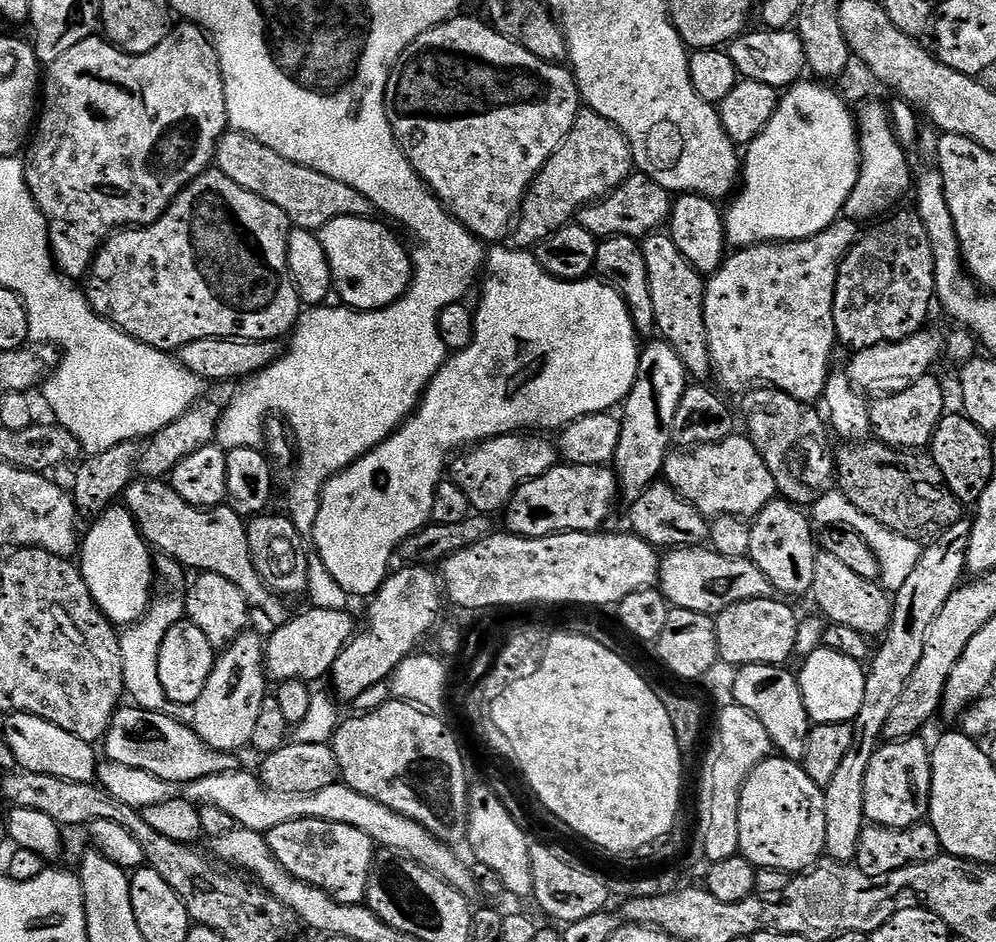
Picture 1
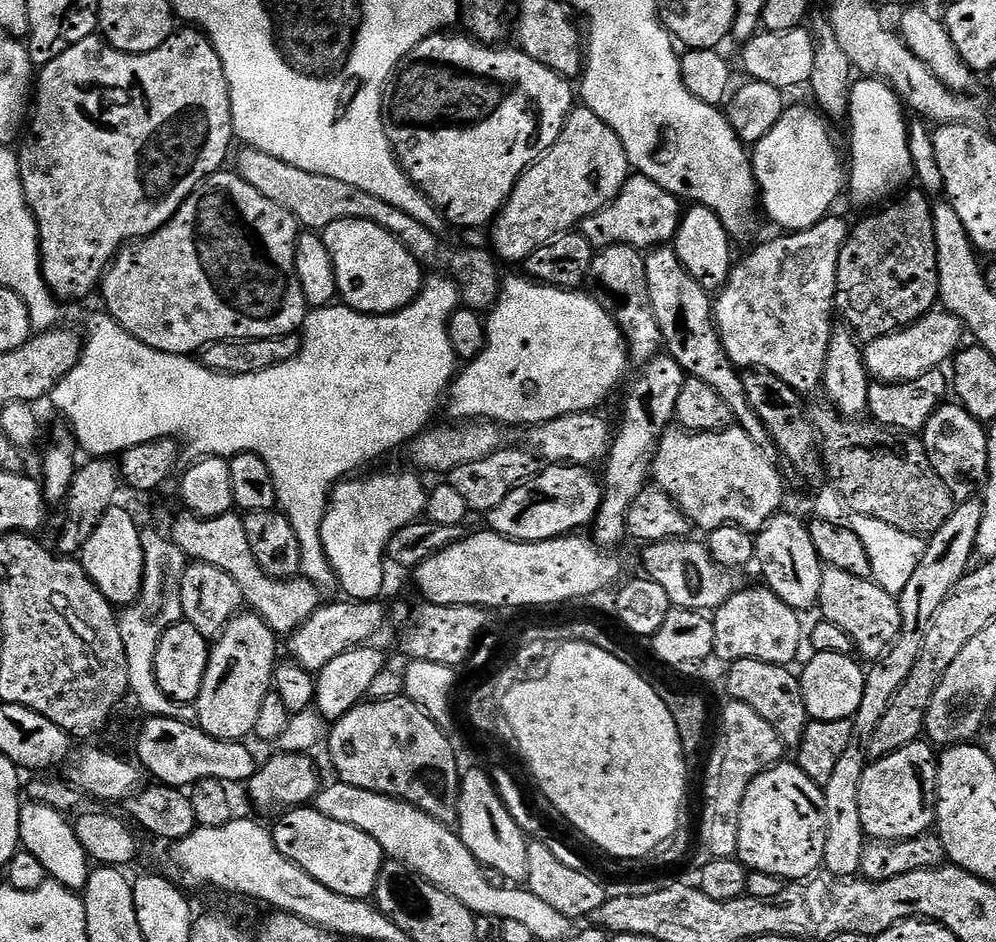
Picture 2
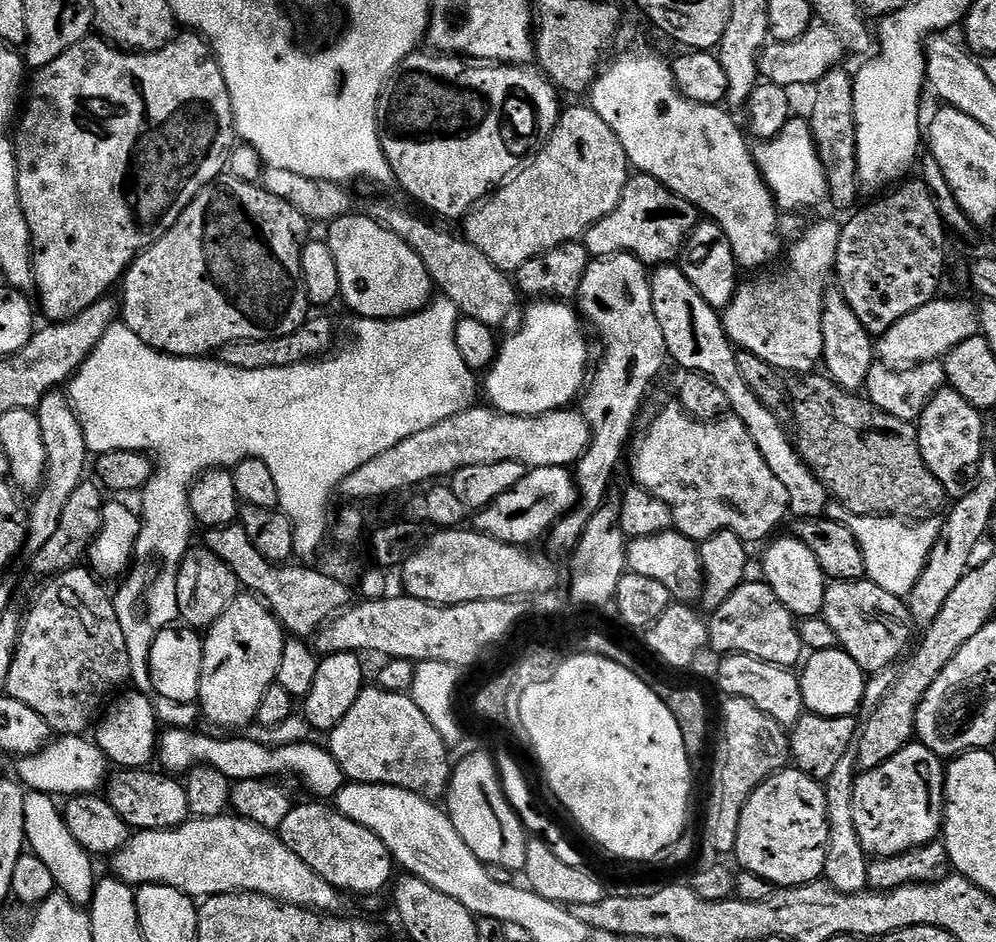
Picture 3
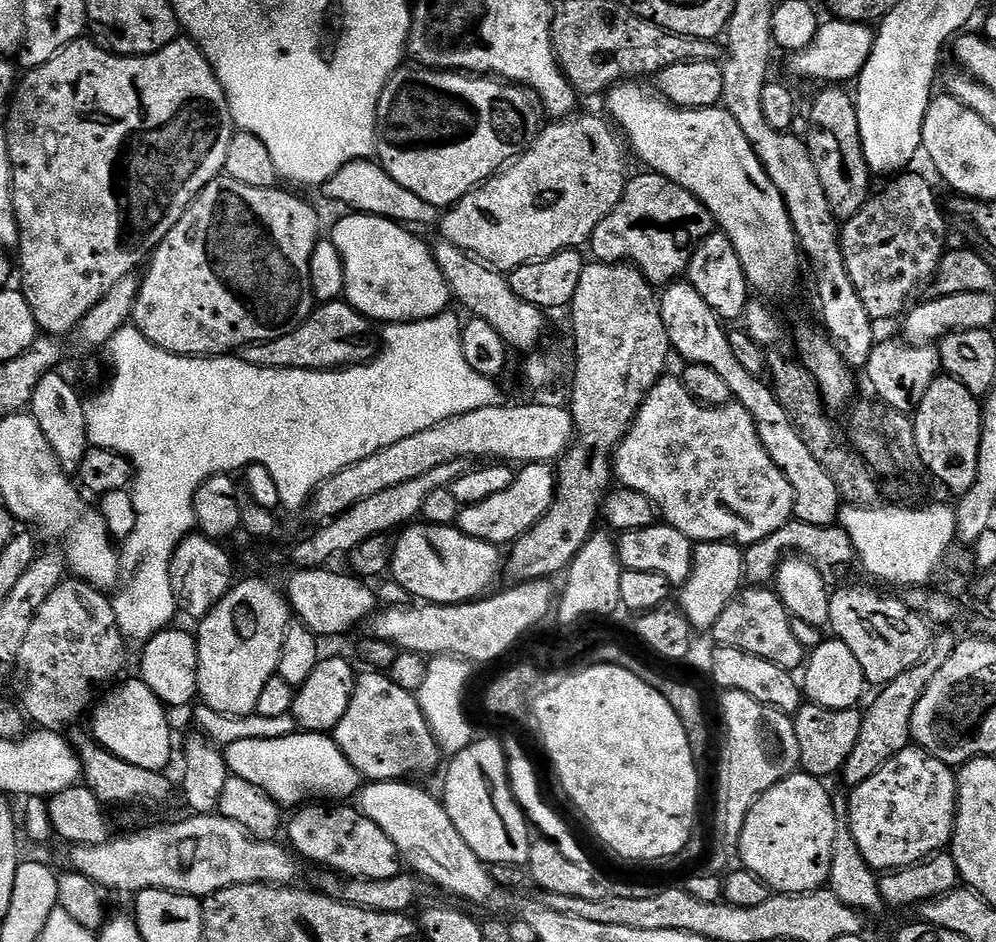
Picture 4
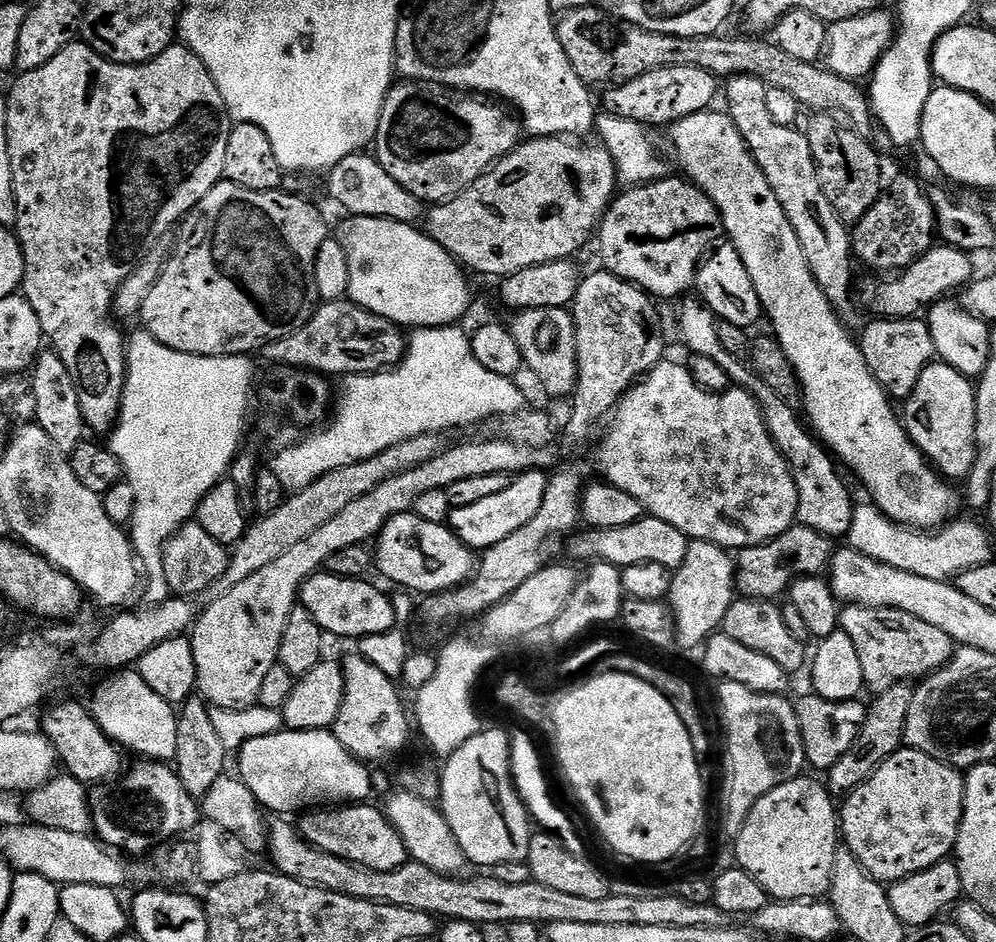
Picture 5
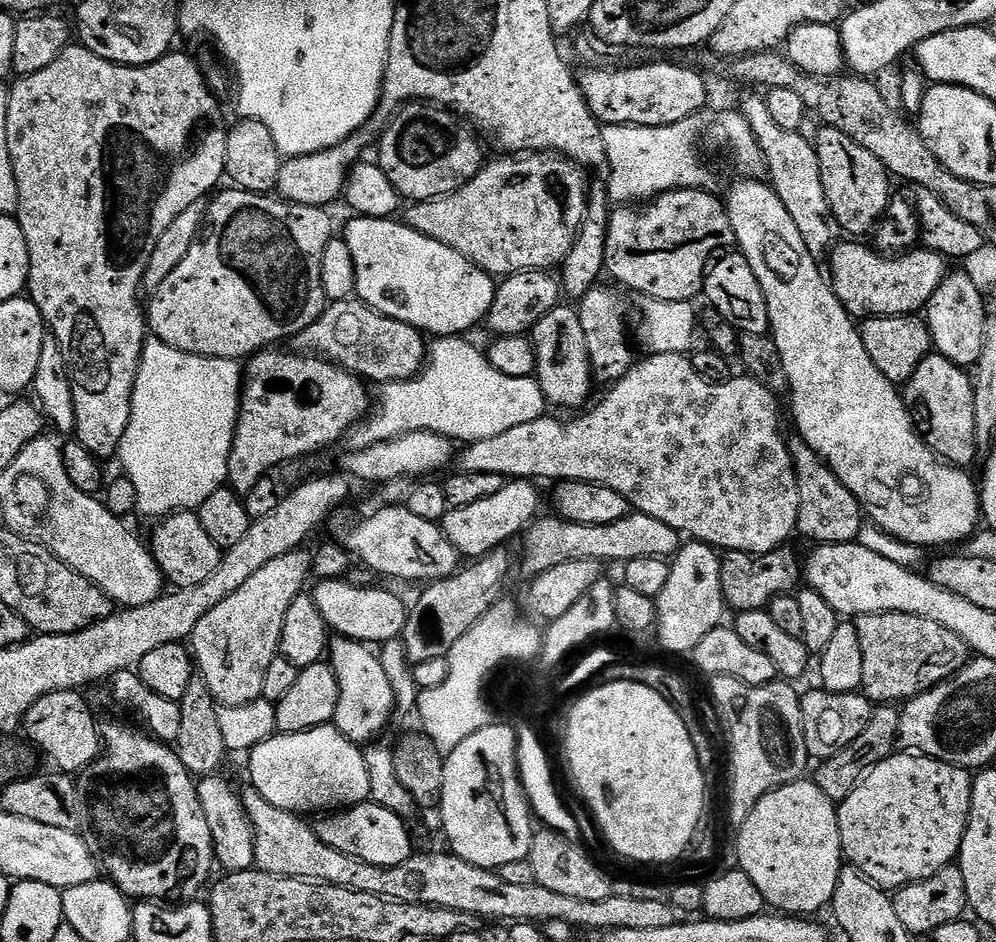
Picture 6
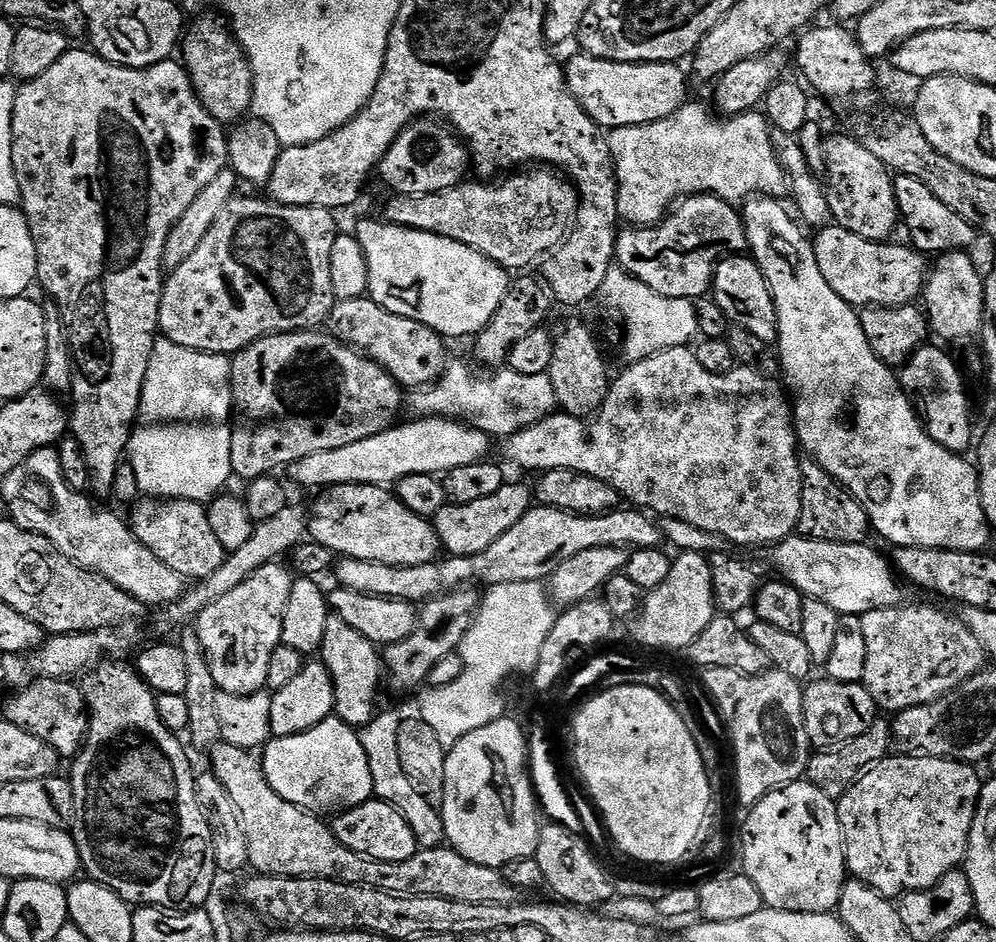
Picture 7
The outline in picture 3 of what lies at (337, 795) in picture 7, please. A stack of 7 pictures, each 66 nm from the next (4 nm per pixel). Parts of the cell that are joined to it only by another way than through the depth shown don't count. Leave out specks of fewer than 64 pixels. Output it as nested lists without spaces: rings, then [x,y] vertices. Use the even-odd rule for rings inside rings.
[[[168,728],[158,740],[158,760],[172,774],[187,773],[189,770],[203,766],[221,771],[231,782],[238,780],[262,780],[279,777],[279,772],[293,772],[296,776],[308,780],[308,788],[316,798],[334,798],[338,790],[344,787],[346,777],[338,762],[332,757],[327,747],[305,742],[286,745],[281,748],[267,748],[247,738],[241,740],[215,740],[212,736],[203,736],[197,730],[186,728]]]

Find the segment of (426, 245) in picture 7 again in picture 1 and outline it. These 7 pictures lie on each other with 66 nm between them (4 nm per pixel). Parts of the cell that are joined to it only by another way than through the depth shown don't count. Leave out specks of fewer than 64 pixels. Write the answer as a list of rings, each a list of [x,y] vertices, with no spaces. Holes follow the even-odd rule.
[[[347,216],[326,222],[318,235],[326,258],[330,258],[332,286],[335,295],[341,296],[349,309],[357,312],[373,312],[393,304],[404,296],[412,281],[412,257],[409,249],[376,218]]]

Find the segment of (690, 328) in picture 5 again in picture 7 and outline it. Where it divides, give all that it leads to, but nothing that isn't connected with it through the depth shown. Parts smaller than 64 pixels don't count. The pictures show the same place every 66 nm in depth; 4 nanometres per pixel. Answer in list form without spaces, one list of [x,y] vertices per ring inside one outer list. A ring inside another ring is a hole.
[[[811,458],[801,459],[800,473],[804,481],[802,482],[802,514],[798,525],[799,535],[814,538],[818,542],[865,543],[870,536],[870,525],[863,506],[833,476],[826,474],[826,470],[822,470],[822,466],[818,466],[815,460]]]

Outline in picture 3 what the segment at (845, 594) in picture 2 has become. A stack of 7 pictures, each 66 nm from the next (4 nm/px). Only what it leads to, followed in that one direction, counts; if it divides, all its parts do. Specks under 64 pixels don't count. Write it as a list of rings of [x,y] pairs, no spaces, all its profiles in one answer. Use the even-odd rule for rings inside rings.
[[[867,578],[829,583],[822,615],[826,622],[830,622],[830,630],[834,630],[837,645],[850,654],[854,662],[858,662],[865,674],[893,667],[897,663],[895,660],[900,655],[903,657],[913,643],[914,625],[907,603],[899,596],[886,594],[882,586]]]

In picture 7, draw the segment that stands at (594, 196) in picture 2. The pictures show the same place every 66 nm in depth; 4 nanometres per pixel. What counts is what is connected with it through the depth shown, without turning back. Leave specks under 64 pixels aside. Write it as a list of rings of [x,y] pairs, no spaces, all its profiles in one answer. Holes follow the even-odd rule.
[[[532,166],[527,170],[505,175],[495,182],[468,183],[455,184],[450,190],[438,190],[438,194],[393,195],[392,201],[384,208],[383,219],[394,226],[454,238],[454,242],[462,242],[466,246],[478,250],[478,254],[490,258],[495,264],[502,265],[503,268],[528,270],[531,269],[528,267],[536,259],[539,261],[559,248],[576,219],[576,207],[580,204],[575,184],[561,175],[559,171],[547,166]]]

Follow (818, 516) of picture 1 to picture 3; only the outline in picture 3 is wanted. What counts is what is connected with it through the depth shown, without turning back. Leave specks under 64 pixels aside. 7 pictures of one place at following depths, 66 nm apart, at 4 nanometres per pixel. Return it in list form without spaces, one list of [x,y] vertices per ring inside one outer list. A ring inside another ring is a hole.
[[[835,502],[829,503],[826,516],[827,519],[845,524],[850,534],[858,538],[858,546],[862,546],[862,558],[866,558],[865,577],[882,586],[886,594],[901,598],[908,597],[914,590],[930,558],[930,550],[940,537],[941,521],[936,518],[909,522],[899,516],[859,516]]]

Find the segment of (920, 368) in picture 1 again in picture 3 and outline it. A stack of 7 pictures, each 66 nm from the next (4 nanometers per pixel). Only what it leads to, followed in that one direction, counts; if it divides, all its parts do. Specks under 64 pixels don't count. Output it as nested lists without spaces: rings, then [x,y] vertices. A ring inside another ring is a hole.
[[[935,298],[890,326],[875,341],[874,347],[879,363],[889,364],[891,368],[913,368],[927,360],[940,360],[954,346],[966,342],[966,338],[974,338],[979,332],[980,313],[975,303],[972,305],[964,300]]]

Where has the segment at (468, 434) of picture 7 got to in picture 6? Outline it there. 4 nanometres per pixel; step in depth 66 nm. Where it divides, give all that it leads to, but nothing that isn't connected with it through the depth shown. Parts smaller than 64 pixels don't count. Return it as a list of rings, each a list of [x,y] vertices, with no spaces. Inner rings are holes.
[[[407,432],[386,442],[378,442],[369,448],[357,448],[349,451],[348,457],[342,464],[343,471],[347,472],[353,480],[363,482],[369,480],[373,486],[385,484],[388,480],[402,480],[405,478],[422,478],[426,472],[434,472],[453,463],[453,441],[447,436],[439,436],[436,432]]]

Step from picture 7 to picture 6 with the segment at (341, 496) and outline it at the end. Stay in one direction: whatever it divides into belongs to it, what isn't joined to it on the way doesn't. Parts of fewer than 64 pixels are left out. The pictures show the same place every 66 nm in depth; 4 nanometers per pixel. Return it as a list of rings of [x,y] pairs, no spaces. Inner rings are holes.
[[[380,506],[377,509],[373,516],[361,522],[360,528],[348,532],[346,547],[359,563],[361,560],[378,575],[389,576],[392,580],[435,582],[458,571],[462,557],[437,521],[410,514],[407,506]]]

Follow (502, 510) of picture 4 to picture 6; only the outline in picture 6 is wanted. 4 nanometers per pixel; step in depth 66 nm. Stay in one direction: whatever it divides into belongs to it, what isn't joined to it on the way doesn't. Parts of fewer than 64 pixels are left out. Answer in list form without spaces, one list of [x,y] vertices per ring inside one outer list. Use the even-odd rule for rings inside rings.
[[[512,480],[505,483],[498,494],[482,498],[471,506],[449,508],[442,521],[446,538],[464,558],[479,558],[488,552],[497,551],[507,540],[521,535],[533,520],[537,519],[540,508],[540,492],[532,480]]]

